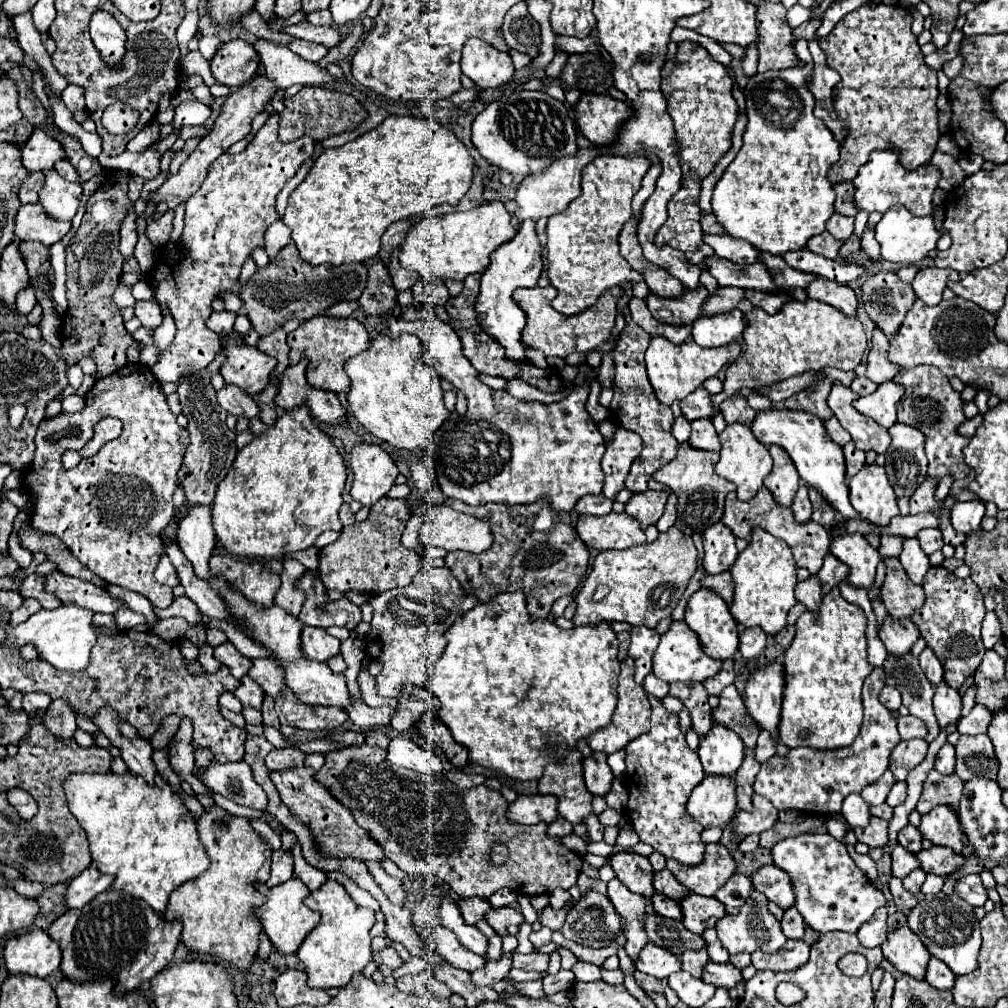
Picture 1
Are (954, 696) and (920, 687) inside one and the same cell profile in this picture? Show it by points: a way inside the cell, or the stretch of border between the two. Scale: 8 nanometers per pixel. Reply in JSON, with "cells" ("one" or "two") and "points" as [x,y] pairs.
{"cells":"two","points":[[935,686],[935,693],[933,698],[934,713],[936,719],[938,720],[938,723],[940,724],[942,731]]}

